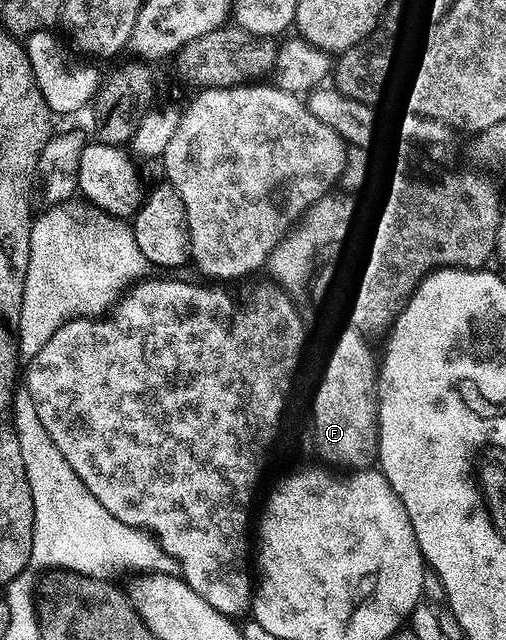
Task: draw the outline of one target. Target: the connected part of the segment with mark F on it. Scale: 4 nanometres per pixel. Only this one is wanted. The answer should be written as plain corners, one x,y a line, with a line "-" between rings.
142,278
132,285
109,308
107,314
102,314
96,318
82,318
80,320
72,320
63,326
59,326
59,330
55,330
55,334
51,334
51,338
47,338
47,346
43,346
43,350
39,350
39,354
35,354
28,361
27,367
23,372
23,388
27,393
27,399
35,402
35,414
39,414
39,422
43,422
43,430
47,430
47,434
51,438
51,442
55,442
55,446
59,446
59,454
63,454
63,458
67,458
67,466
71,466
71,470
75,470
77,477
83,482
83,486
87,486
87,490
91,490
91,494
95,494
95,498
103,506
103,510
107,510
115,518
119,518
119,522
123,522
132,528
139,528
149,533
154,540
160,545
162,551
169,556
170,561
175,562
181,569
179,575
181,579
187,582
187,586
191,586
191,590
195,590
195,594
199,594
199,598
203,598
207,602
211,602
211,606
215,606
215,610
219,610
223,615
230,618
238,618
250,611
254,606
255,597
255,576
249,573
249,564
251,568
251,552
249,556
249,519
253,516
253,499
257,496
257,487
261,484
261,479
265,476
265,471
272,466
276,460
285,460
288,456
310,456
310,461
320,461
322,465
332,466
337,470
369,470
378,463
377,459
377,405
379,403
379,364
375,359
375,352
365,352
365,344
361,344
361,336
357,336
357,332
349,332
349,336
336,337
337,345
329,352
329,357
325,360
325,365
320,368
317,364
305,364
305,355
308,354
309,348
305,345
305,324
301,321
301,316
297,313
297,308
293,305
293,300
284,292
286,289
280,283
269,280
257,280
254,284
242,283
238,290
237,296
232,296
225,286
209,286
213,288
204,288
201,284
188,284
185,280
149,280
150,278

